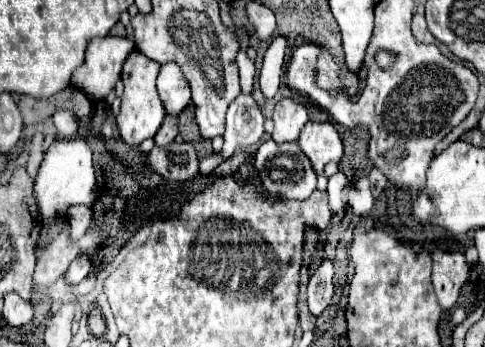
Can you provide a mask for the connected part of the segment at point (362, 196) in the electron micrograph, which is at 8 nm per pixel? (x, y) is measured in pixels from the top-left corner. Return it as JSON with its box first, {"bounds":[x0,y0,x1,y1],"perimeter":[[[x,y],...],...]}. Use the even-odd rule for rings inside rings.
{"bounds":[348,178,374,216],"perimeter":[[[360,178],[354,186],[350,186],[350,196],[348,196],[348,204],[354,210],[356,216],[366,216],[372,206],[374,206],[374,198],[370,192],[370,182],[368,178]]]}

